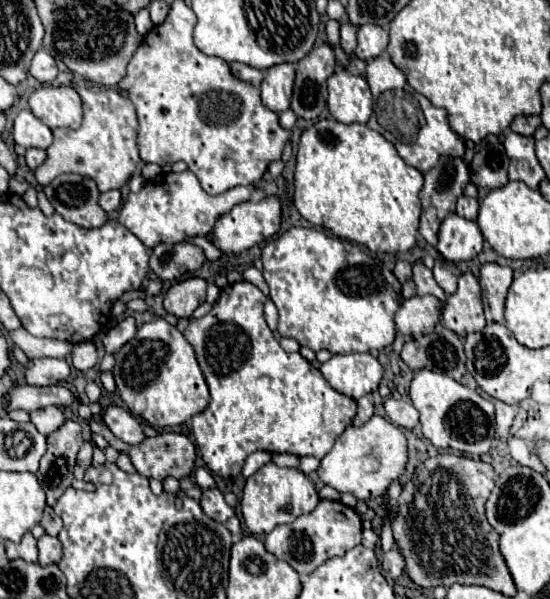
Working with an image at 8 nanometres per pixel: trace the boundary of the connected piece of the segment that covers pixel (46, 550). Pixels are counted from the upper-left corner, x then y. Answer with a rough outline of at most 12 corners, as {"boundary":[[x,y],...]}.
{"boundary":[[58,537],[38,539],[38,563],[58,563],[62,543]]}

